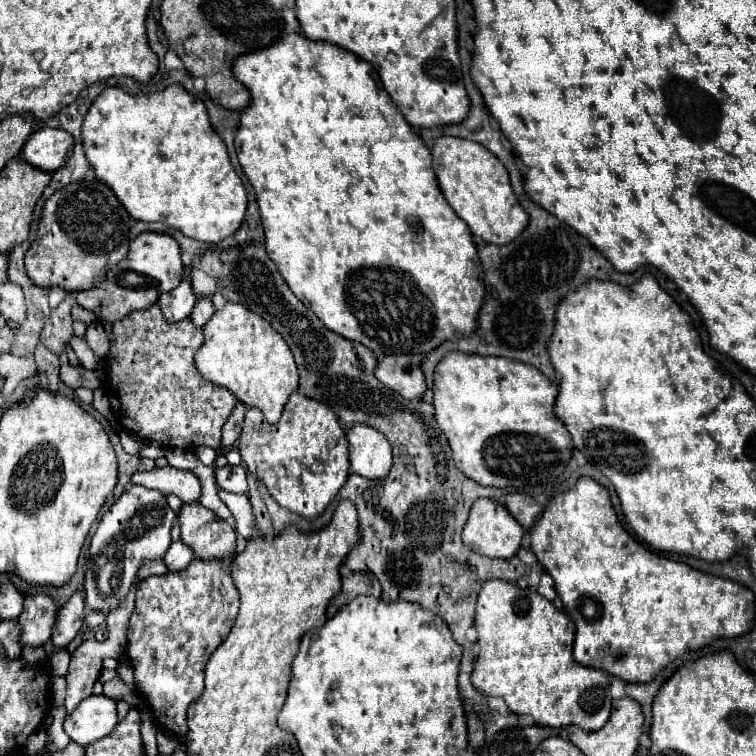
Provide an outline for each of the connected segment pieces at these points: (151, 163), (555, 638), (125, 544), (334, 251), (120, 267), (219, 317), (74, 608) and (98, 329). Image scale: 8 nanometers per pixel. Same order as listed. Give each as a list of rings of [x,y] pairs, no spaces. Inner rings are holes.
[[[168,86],[150,96],[130,96],[120,88],[106,88],[86,114],[82,146],[96,178],[118,196],[134,220],[162,222],[206,244],[218,244],[240,228],[248,204],[244,186],[230,164],[226,144],[208,122],[206,106],[182,86]]]
[[[488,580],[480,594],[478,594],[478,600],[476,600],[476,616],[474,616],[474,626],[478,630],[478,658],[474,662],[474,672],[472,672],[472,684],[476,690],[480,690],[484,696],[494,696],[494,698],[502,698],[508,706],[510,712],[514,714],[526,714],[526,716],[532,716],[536,724],[540,726],[548,726],[548,728],[568,728],[568,726],[578,726],[582,730],[598,730],[606,724],[608,716],[610,716],[610,678],[606,672],[602,670],[596,670],[596,668],[586,668],[582,664],[578,664],[572,656],[572,640],[574,640],[574,622],[570,622],[570,618],[564,614],[564,612],[558,612],[556,606],[542,598],[536,590],[530,590],[530,588],[520,588],[518,584],[510,584],[510,582],[502,582],[502,580]]]
[[[132,486],[126,490],[102,516],[96,534],[92,536],[90,544],[90,556],[86,562],[86,606],[92,610],[100,610],[104,614],[110,614],[118,608],[118,602],[126,598],[126,594],[132,588],[132,582],[138,574],[138,570],[150,562],[162,560],[170,546],[170,528],[176,514],[166,504],[166,496],[162,496],[156,490]],[[106,572],[110,574],[110,586],[112,594],[104,596],[98,588],[98,574]]]
[[[284,32],[282,38],[274,40],[274,44],[270,46],[236,56],[232,72],[234,78],[242,82],[250,92],[250,104],[240,112],[240,126],[236,130],[234,150],[242,172],[246,174],[248,182],[256,192],[268,256],[276,264],[290,290],[298,296],[298,300],[306,300],[308,308],[322,320],[328,330],[364,344],[374,352],[376,358],[388,354],[424,356],[440,346],[444,340],[458,340],[470,336],[470,332],[476,328],[476,314],[484,298],[484,284],[480,278],[482,268],[476,244],[468,226],[454,214],[438,188],[428,146],[412,134],[410,124],[396,110],[386,90],[378,82],[374,82],[372,64],[366,64],[366,60],[360,60],[358,56],[346,52],[344,48],[338,48],[336,44],[314,42],[302,34]]]
[[[144,232],[136,240],[130,242],[126,260],[110,268],[102,284],[98,284],[92,290],[80,292],[76,296],[76,302],[78,306],[94,312],[102,324],[112,326],[114,322],[122,320],[122,316],[136,310],[146,310],[152,304],[156,304],[162,292],[170,292],[174,290],[174,286],[182,282],[182,274],[184,274],[184,268],[180,262],[180,248],[176,240],[166,234]]]
[[[234,302],[216,310],[206,322],[204,344],[196,352],[196,368],[206,382],[228,388],[248,408],[260,408],[270,424],[280,420],[288,396],[298,388],[298,368],[284,338],[266,320]]]
[[[74,592],[74,596],[66,602],[66,606],[60,608],[56,614],[56,624],[52,632],[52,644],[54,648],[66,648],[78,634],[84,620],[84,598],[80,592]]]
[[[100,322],[88,324],[88,330],[86,330],[86,342],[88,342],[90,350],[92,350],[98,358],[106,358],[106,354],[110,352],[110,342],[108,342],[108,336],[106,336],[104,326],[102,326]]]

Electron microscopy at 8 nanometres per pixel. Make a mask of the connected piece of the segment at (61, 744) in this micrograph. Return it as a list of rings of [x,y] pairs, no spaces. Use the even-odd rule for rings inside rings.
[[[52,708],[54,722],[52,722],[52,726],[48,728],[48,732],[46,732],[46,734],[48,734],[48,742],[46,742],[48,754],[54,754],[54,752],[66,748],[66,744],[70,742],[70,738],[68,738],[66,732],[62,730],[62,718],[64,718],[64,714],[66,714],[64,708]]]

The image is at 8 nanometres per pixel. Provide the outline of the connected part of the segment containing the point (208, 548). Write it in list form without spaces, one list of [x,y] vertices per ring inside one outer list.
[[[184,504],[178,522],[182,528],[182,542],[192,548],[194,556],[202,560],[234,560],[236,530],[220,520],[202,504]]]

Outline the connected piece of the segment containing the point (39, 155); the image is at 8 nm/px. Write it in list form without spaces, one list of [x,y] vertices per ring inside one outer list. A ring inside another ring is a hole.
[[[42,126],[28,138],[28,142],[20,152],[20,158],[32,168],[50,174],[68,160],[70,150],[72,150],[72,136],[68,136],[68,132],[60,128]]]

